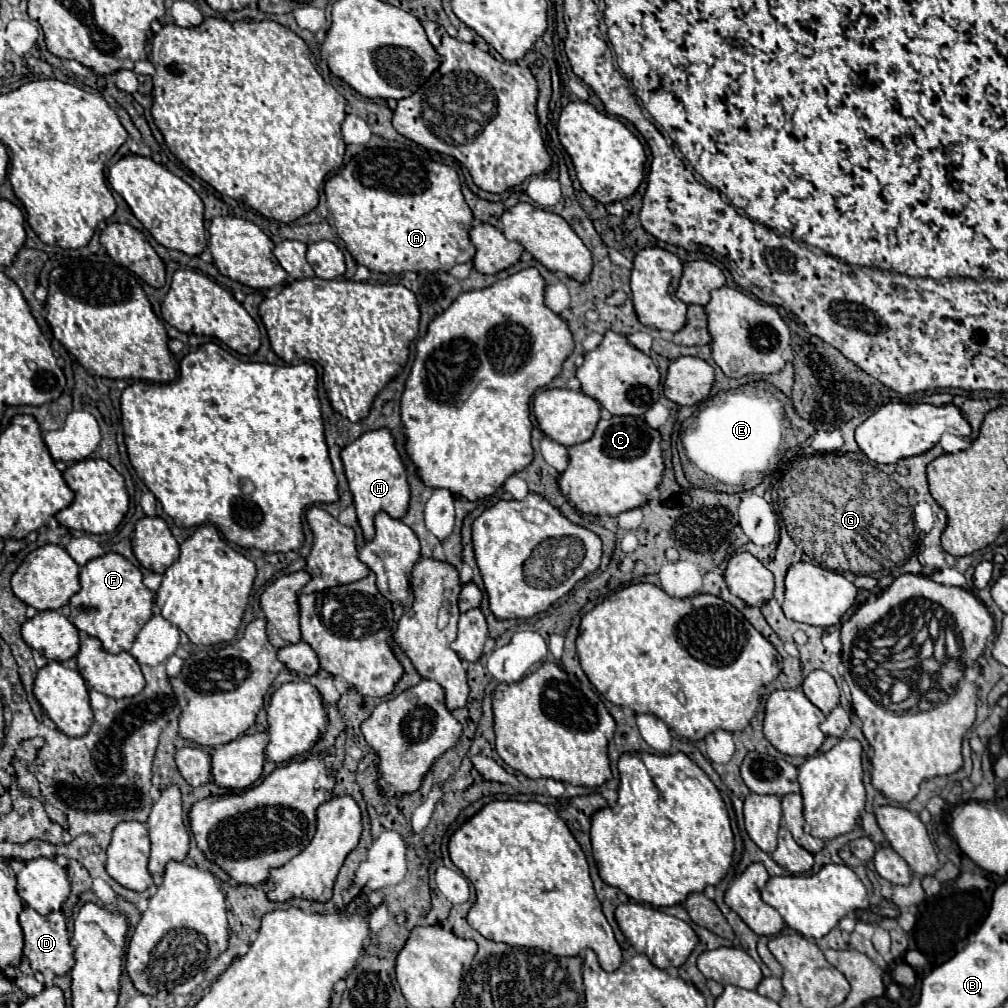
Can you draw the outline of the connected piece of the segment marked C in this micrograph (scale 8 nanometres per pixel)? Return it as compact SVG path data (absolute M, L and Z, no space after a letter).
M610 417L600 419L596 425L596 431L592 439L568 447L568 467L564 473L560 473L558 487L560 493L574 503L578 513L584 515L610 515L616 517L622 511L640 507L646 503L646 495L658 487L662 481L664 471L664 459L660 449L660 433L656 429L650 429L644 421L638 417Z

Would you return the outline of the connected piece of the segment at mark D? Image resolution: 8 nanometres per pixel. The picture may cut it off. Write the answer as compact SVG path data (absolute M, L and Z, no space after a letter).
M24 907L24 911L20 913L20 927L24 931L24 955L30 959L32 971L40 971L40 973L50 971L60 977L72 969L74 957L72 957L72 947L68 943L68 931L62 913L40 915L34 909Z

